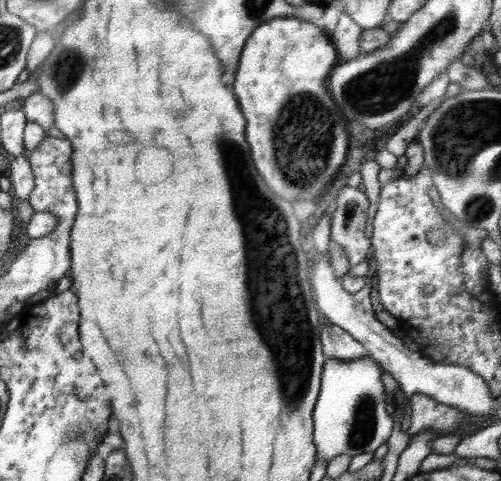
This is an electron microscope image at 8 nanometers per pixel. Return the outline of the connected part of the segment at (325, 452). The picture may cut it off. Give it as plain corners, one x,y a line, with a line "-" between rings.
369,357
339,360
328,358
321,373
321,386
313,409
313,442
317,459
330,461
334,456
345,453
352,457
358,453
376,451
392,433
393,420
386,412
385,390
382,384
382,369

